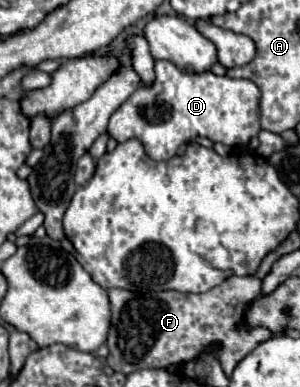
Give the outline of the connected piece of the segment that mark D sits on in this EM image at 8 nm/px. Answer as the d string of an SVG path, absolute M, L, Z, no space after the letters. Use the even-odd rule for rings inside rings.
M158 60L154 66L156 78L148 86L140 86L110 118L108 124L108 136L116 142L126 142L130 138L140 138L146 154L152 160L170 160L178 146L184 142L190 142L196 136L210 138L212 142L222 142L226 146L240 146L248 144L250 138L254 138L260 132L260 90L250 80L236 80L228 76L216 76L212 72L184 72L178 66L174 66L170 60Z

